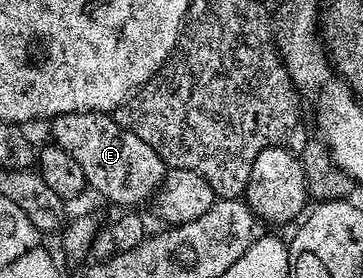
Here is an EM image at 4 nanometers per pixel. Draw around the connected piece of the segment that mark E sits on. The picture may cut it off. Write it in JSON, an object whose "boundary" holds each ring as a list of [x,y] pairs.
{"boundary":[[[79,111],[66,113],[51,120],[51,142],[57,147],[66,149],[78,165],[82,165],[82,173],[86,173],[86,181],[91,190],[96,190],[104,199],[117,203],[120,209],[136,209],[153,198],[160,189],[160,183],[166,174],[166,164],[142,137],[134,137],[130,129],[122,129],[118,121],[103,111]]]}

